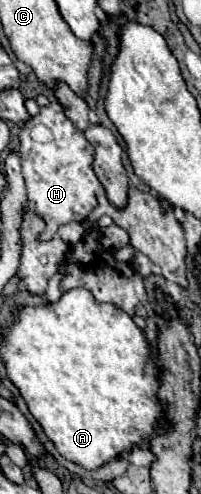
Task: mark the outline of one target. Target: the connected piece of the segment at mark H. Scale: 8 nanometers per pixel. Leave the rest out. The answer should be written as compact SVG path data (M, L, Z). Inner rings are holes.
M51 100L47 106L41 108L41 112L31 118L19 134L21 140L21 160L23 160L23 176L27 184L27 200L45 218L45 234L41 234L41 240L51 240L59 226L67 222L83 222L87 214L97 206L97 190L103 188L99 178L93 172L93 146L87 142L85 134L69 122L69 118L63 112L63 106L57 100ZM43 124L51 130L53 140L51 142L35 142L31 138L31 130Z

